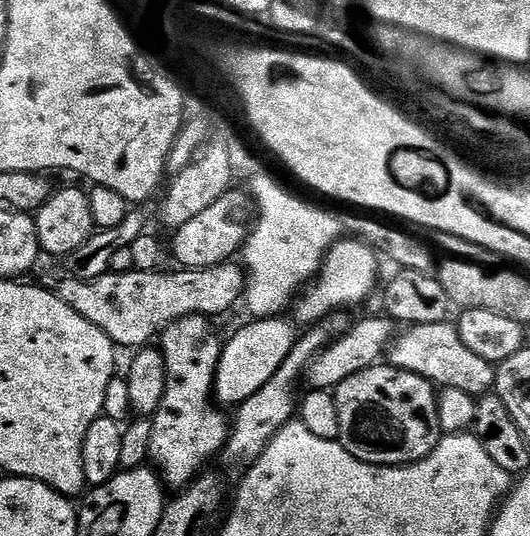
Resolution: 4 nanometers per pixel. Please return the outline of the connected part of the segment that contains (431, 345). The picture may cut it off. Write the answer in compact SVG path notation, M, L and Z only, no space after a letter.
M449 321L406 326L403 331L395 333L384 351L385 361L397 370L427 378L435 387L460 388L460 392L475 396L487 393L494 386L495 363L468 352Z

